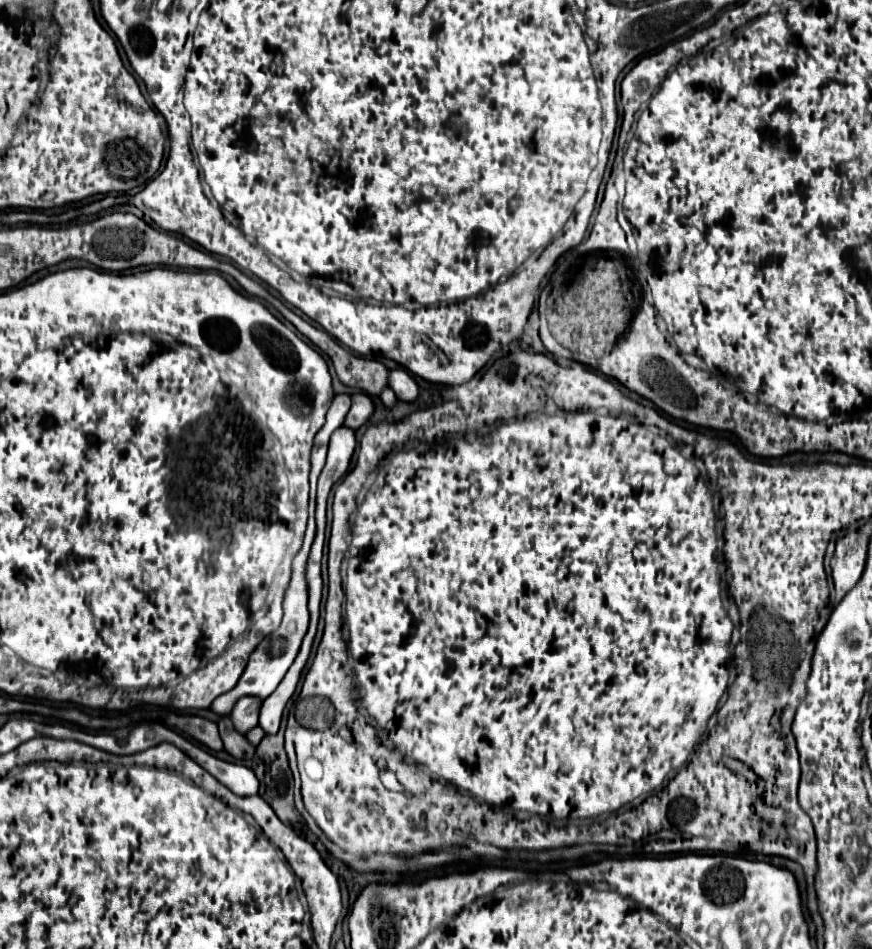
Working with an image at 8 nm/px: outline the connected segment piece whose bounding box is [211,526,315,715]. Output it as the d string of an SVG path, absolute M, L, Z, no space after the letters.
M307 528L305 532L305 540L303 540L303 546L301 550L297 552L297 556L293 558L293 576L291 576L291 582L289 582L289 588L285 592L285 598L283 598L283 618L281 620L281 626L271 632L267 638L263 638L263 642L259 642L259 646L253 650L253 654L249 656L249 662L247 662L247 668L245 672L241 674L237 686L233 690L222 694L217 697L211 704L211 709L219 715L229 715L233 704L237 702L237 698L241 696L255 696L255 698L261 698L265 700L277 686L279 682L283 680L285 672L289 670L289 666L293 664L297 652L299 652L299 646L301 646L301 640L307 632L307 626L309 626L309 610L307 610L307 582L305 582L305 562L307 562L307 554L309 554L309 548L313 544L313 538L315 538L315 528Z

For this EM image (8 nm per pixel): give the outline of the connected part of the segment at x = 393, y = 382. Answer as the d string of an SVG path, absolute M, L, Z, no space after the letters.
M403 368L389 372L389 386L393 388L393 392L397 394L399 400L413 402L417 398L417 384Z

